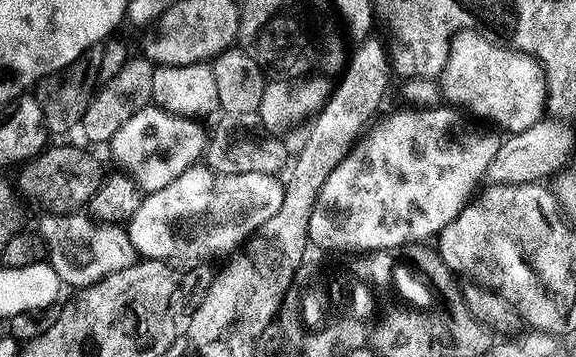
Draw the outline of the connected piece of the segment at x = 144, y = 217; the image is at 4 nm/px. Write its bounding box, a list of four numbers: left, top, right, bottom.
[125,163,283,263]

